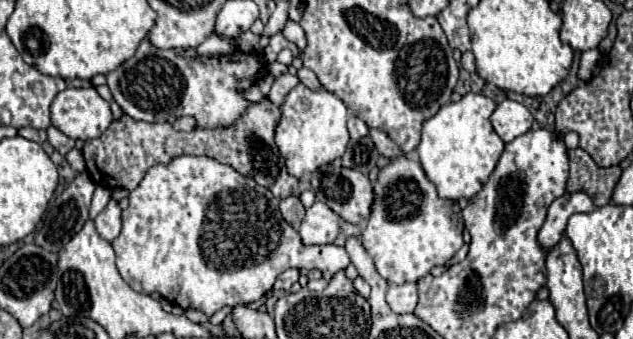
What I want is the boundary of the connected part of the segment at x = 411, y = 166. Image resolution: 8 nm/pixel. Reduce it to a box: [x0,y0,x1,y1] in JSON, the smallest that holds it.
[361,155,463,283]

